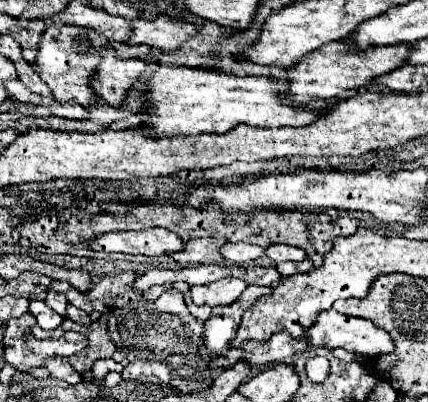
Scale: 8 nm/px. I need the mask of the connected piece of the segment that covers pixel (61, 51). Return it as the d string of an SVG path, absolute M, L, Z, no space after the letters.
M59 23L45 29L33 69L51 87L55 101L75 101L83 107L91 107L97 103L97 95L95 91L91 91L91 75L95 75L95 67L99 65L99 59L103 59L103 55L99 55L103 47L109 47L103 35L85 27L71 27L67 23Z

